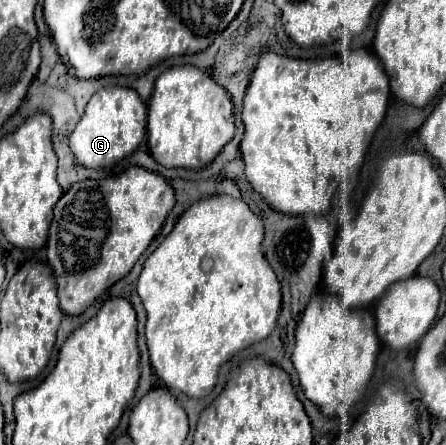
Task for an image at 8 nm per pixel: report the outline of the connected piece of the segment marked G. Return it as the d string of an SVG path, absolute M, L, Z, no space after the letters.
M109 86L91 96L83 118L75 126L69 146L75 154L77 164L87 168L107 168L117 160L129 156L145 138L147 126L147 106L139 94L131 88Z

